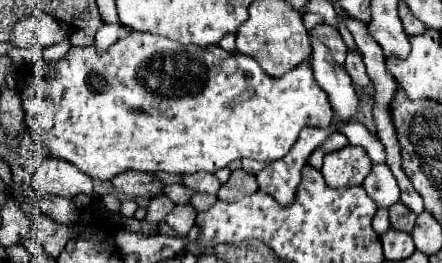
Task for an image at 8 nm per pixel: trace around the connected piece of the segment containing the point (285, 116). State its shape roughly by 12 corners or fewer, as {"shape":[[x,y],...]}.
{"shape":[[147,32],[21,90],[87,176],[269,164],[331,104],[311,62]]}

